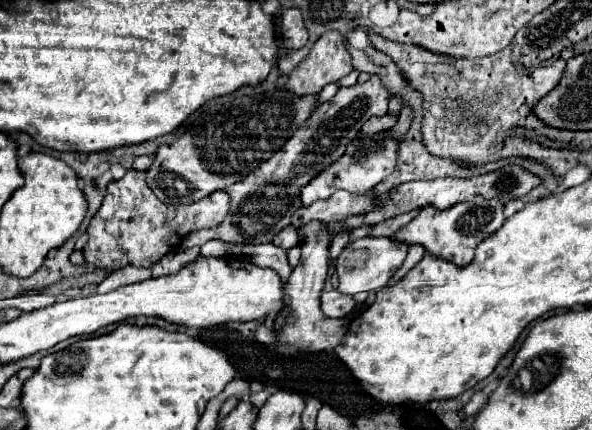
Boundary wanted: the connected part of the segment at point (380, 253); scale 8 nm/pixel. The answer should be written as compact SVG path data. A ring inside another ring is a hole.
M361 238L349 246L343 248L341 256L337 258L337 274L339 274L339 286L337 292L353 296L357 292L369 292L383 288L389 278L395 274L397 268L401 268L405 256L407 256L407 244L399 244L391 238Z

